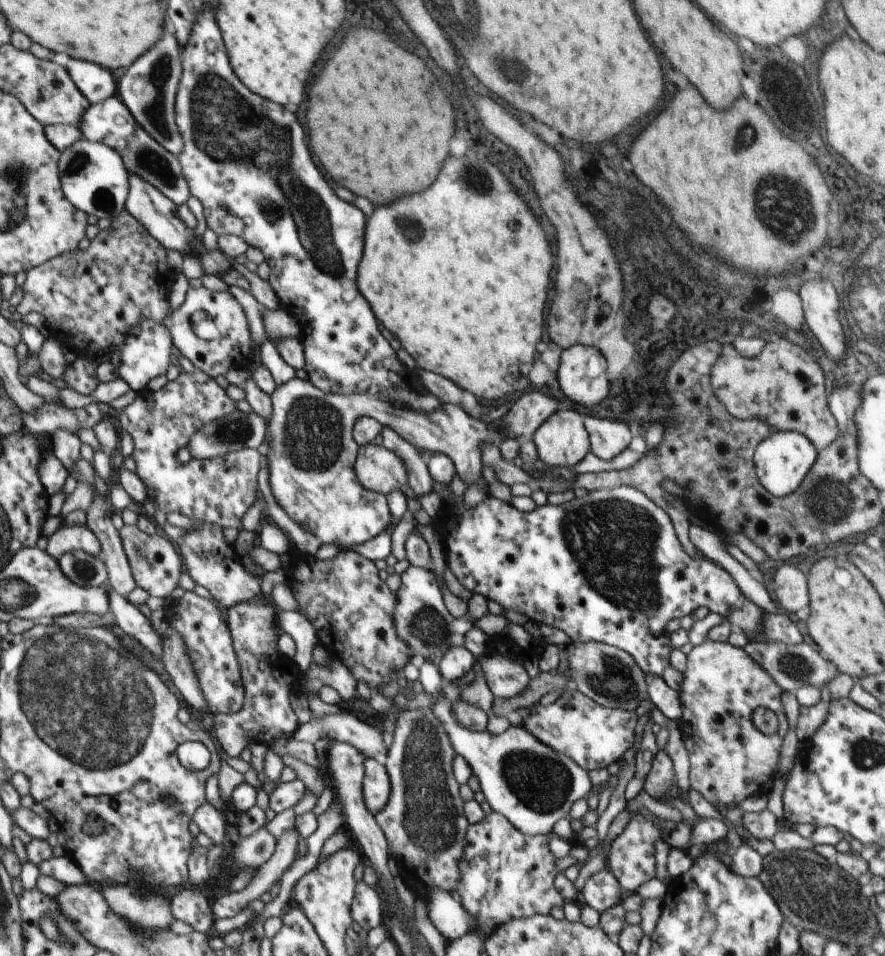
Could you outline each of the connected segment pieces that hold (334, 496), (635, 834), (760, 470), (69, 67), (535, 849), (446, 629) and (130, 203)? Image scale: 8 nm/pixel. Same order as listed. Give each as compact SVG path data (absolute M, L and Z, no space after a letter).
M298 377L286 384L277 386L271 394L273 402L272 418L267 426L265 443L268 446L268 464L270 467L270 486L277 504L286 514L299 525L306 524L323 544L339 544L347 550L355 550L356 545L376 538L385 533L393 521L385 494L365 489L356 476L354 465L359 453L359 444L353 437L353 426L360 417L378 418L388 427L395 430L406 442L424 451L444 453L452 459L455 469L462 482L467 486L478 482L482 476L483 462L481 459L481 444L492 441L500 445L500 440L506 438L501 432L501 420L484 423L471 417L463 407L452 403L443 403L433 413L421 413L418 409L394 406L388 401L376 398L368 393L350 393L339 395L322 392L308 379Z
M639 813L632 815L630 823L615 840L611 843L611 848L607 854L607 868L616 877L624 894L636 893L638 888L656 877L656 858L654 857L654 841L661 836L661 826L664 820L646 819Z
M773 430L760 442L753 454L757 477L768 492L777 497L785 497L802 484L815 463L817 451L812 441L802 433Z
M56 53L53 61L68 71L74 84L92 104L101 103L117 94L118 80L106 67L64 53Z
M490 812L483 821L468 825L463 858L459 861L461 881L450 894L457 899L470 914L480 921L480 927L472 933L484 933L487 938L500 925L512 919L528 918L534 915L548 915L554 906L564 906L565 899L560 896L557 879L561 870L557 867L554 854L550 851L550 837L522 834L503 814Z
M410 565L401 574L401 585L395 592L395 597L394 626L397 635L406 643L409 658L422 656L434 664L438 664L445 652L452 647L464 647L464 634L472 630L480 620L485 621L489 613L487 598L472 595L466 614L460 618L452 616L444 602L437 576L430 568L423 569Z
M129 172L129 195L125 202L125 209L134 215L163 247L178 250L182 254L189 250L197 238L194 227L186 226L182 222L177 207L177 204L166 198L157 188L138 175Z

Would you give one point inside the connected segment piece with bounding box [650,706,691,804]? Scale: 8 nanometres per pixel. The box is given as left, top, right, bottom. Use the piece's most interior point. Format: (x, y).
(676, 749)

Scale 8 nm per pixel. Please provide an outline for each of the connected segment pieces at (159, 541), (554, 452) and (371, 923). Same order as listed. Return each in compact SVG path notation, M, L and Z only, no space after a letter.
M136 524L124 525L119 529L121 541L126 553L135 583L148 592L149 596L167 598L178 588L182 574L181 555L176 552L170 541L160 531L155 535L144 533Z
M561 408L551 414L533 434L539 459L546 467L576 466L591 451L583 416Z
M361 879L355 886L356 892L351 904L351 915L363 929L374 928L386 924L382 917L382 900L375 888Z

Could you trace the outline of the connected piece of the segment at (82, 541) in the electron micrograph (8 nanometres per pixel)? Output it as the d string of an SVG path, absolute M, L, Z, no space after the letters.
M61 524L57 530L48 537L47 551L55 559L59 559L65 552L85 550L94 556L100 556L101 544L98 537L87 527L68 526Z

